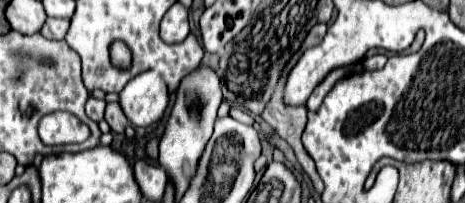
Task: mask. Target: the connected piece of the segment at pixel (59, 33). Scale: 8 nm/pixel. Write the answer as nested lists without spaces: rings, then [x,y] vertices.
[[[47,19],[41,29],[41,35],[47,39],[63,39],[67,35],[69,25],[71,25],[71,21],[67,21],[67,19]]]

